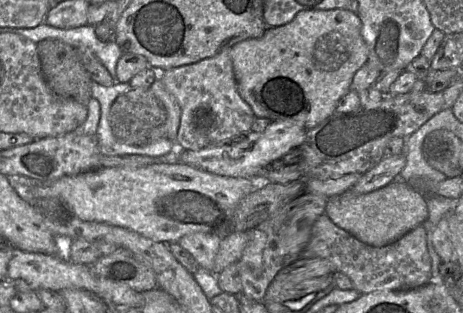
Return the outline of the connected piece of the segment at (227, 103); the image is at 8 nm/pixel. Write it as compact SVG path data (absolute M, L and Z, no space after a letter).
M230 48L196 63L161 71L159 78L180 107L180 124L174 142L179 150L199 150L228 144L251 131L256 117L238 92Z

